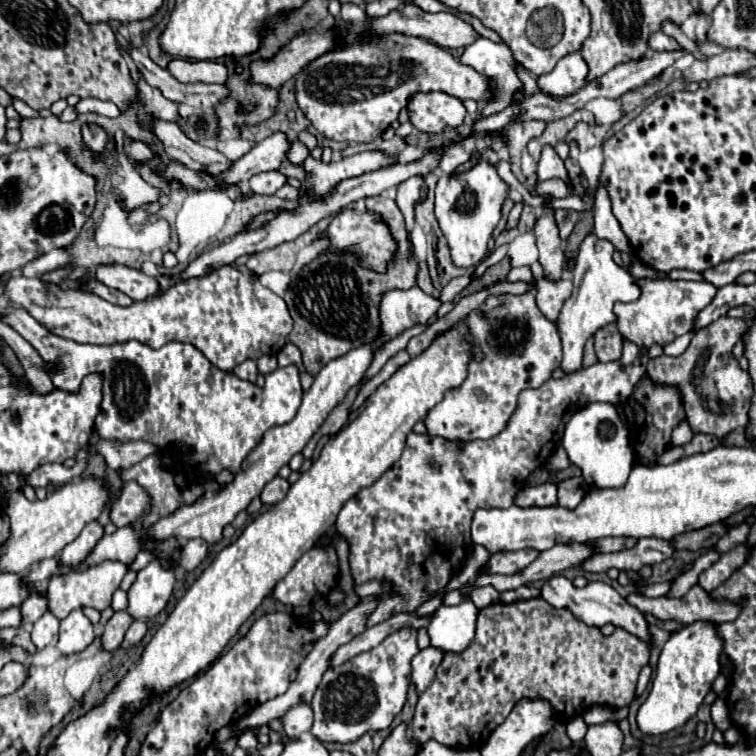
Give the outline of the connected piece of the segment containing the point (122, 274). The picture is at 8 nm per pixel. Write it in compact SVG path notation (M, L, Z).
M102 264L96 268L98 282L116 288L130 296L136 302L148 300L160 292L160 282L152 276L146 276L140 270L132 270L120 264Z

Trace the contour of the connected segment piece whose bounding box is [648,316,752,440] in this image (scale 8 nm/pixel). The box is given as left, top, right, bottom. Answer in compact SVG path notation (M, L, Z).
M722 316L704 330L698 330L684 354L680 356L658 356L648 362L648 376L658 384L678 384L684 396L686 420L696 434L714 434L722 440L736 428L748 424L752 380L732 356L732 346L740 340L746 322L740 318Z

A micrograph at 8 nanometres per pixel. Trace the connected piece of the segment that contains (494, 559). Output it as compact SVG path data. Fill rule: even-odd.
M518 550L512 554L492 554L486 574L516 574L538 558L538 550Z

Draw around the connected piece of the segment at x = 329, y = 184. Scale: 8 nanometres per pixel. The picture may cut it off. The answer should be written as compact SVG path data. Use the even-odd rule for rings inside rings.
M360 152L342 160L332 160L330 164L324 164L308 156L304 160L308 182L302 186L302 190L312 190L314 196L320 198L320 196L326 196L340 180L378 170L390 162L396 162L396 158L390 158L382 152Z

